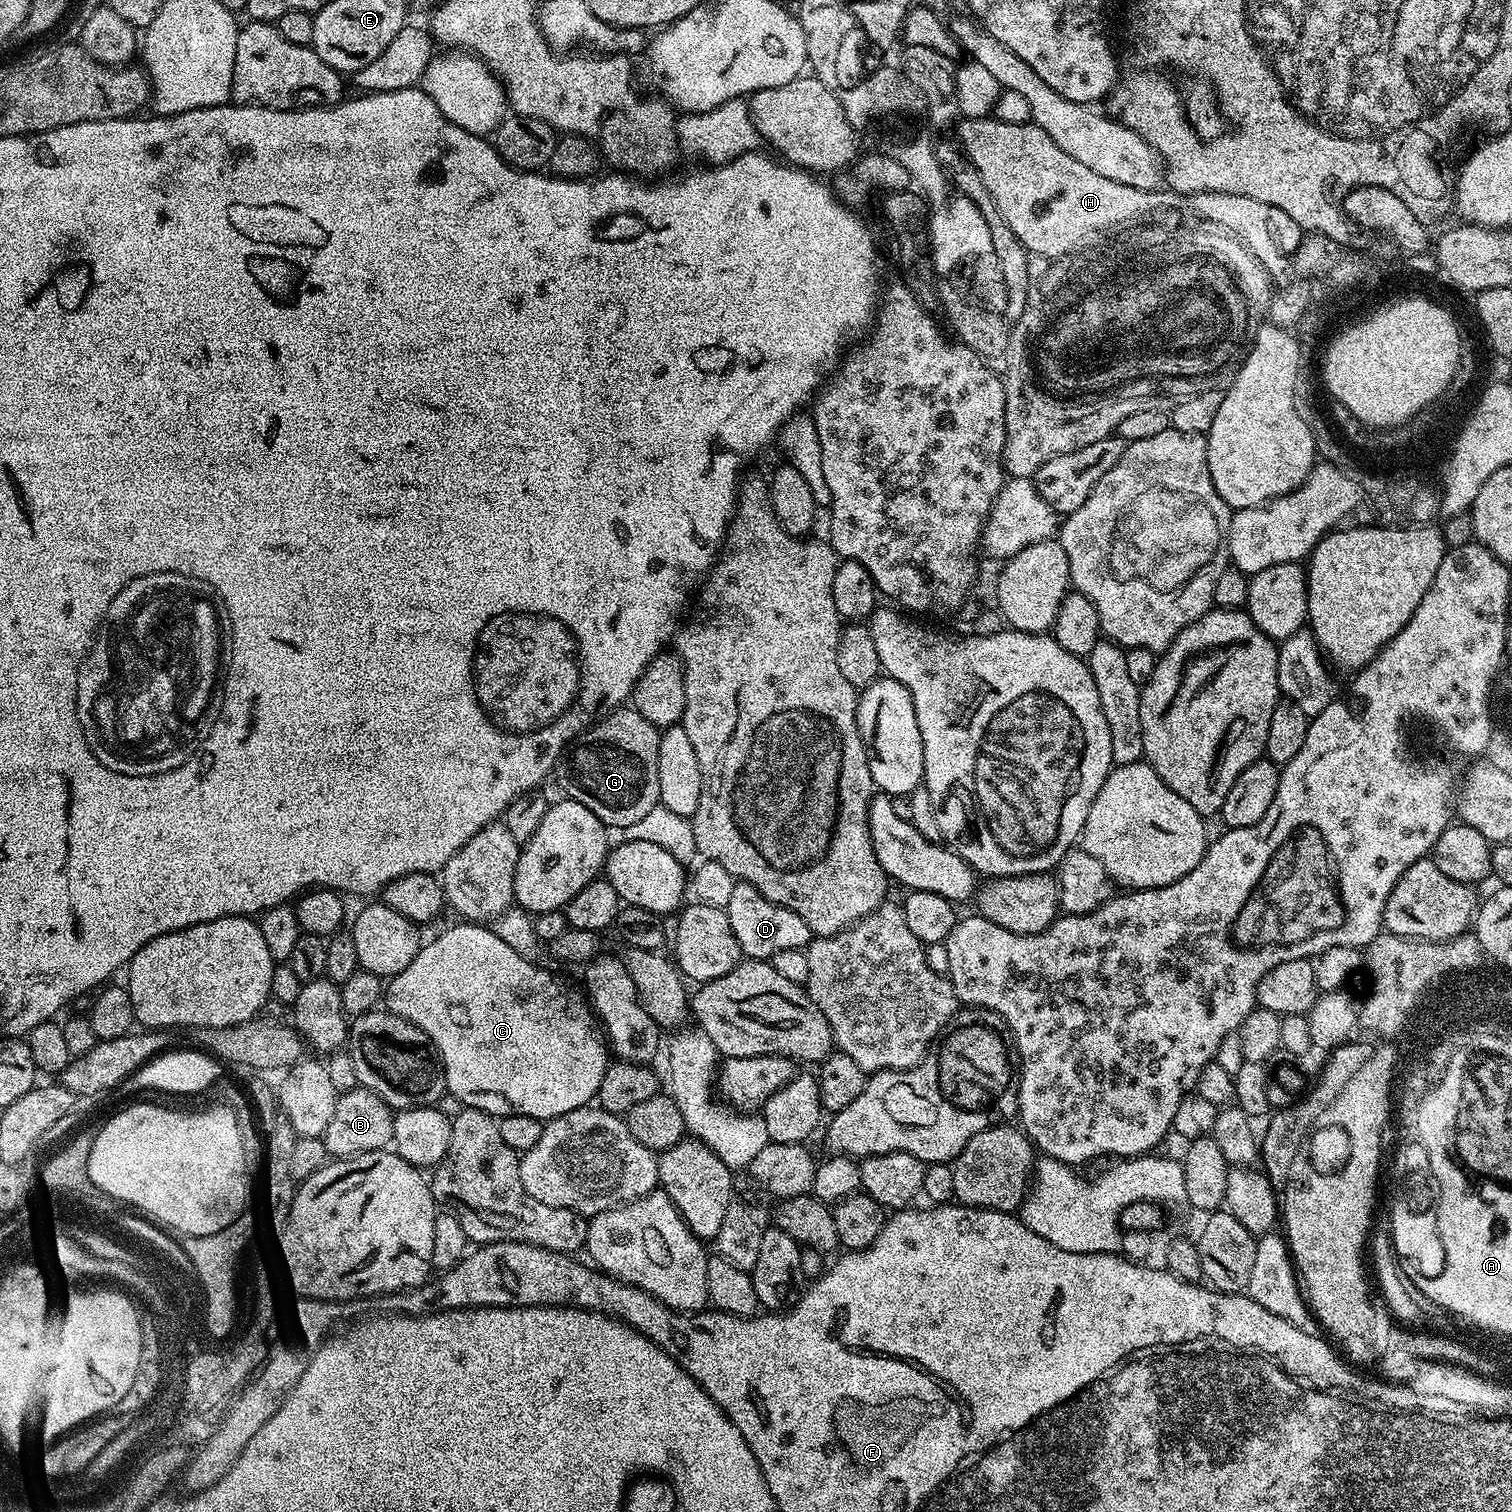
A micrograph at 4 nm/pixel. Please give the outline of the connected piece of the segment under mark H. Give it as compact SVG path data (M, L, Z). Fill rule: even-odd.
M963 117L960 122L954 134L961 151L979 172L1000 216L1031 255L1046 257L1049 260L1066 256L1077 249L1081 245L1080 242L1095 237L1100 228L1114 226L1116 222L1141 216L1141 213L1157 206L1181 207L1201 221L1225 225L1234 232L1238 232L1243 225L1244 200L1248 199L1245 195L1214 191L1181 194L1169 188L1146 190L1132 187L1093 172L1073 156L1063 152L1057 144L1054 144L1054 140L1033 122L1006 123L989 117Z

